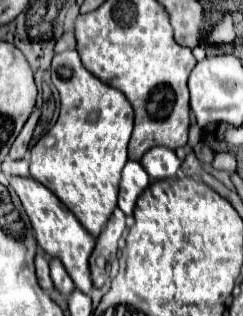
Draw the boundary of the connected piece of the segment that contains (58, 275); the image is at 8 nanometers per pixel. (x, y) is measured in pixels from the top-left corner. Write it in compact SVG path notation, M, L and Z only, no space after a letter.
M50 260L50 274L52 274L52 282L60 294L68 296L74 290L74 282L70 280L68 272L62 268L60 260Z

